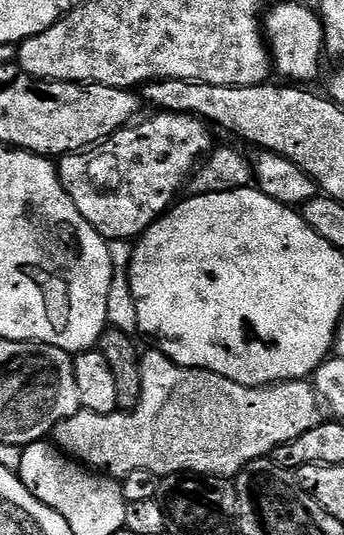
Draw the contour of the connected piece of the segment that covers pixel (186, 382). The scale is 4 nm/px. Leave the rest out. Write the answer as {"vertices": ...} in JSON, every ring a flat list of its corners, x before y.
{"vertices":[[146,349,141,356,143,392,136,408,116,414,100,414,83,408,75,416,60,422,55,431,55,442,70,458,78,459,84,465,118,480,123,480,131,472,139,472,140,470,155,472,162,476,170,474,214,474,216,478,232,479,240,470,247,468,247,464,251,464,260,458,269,458,273,450,287,444,287,440,295,440,295,436,303,436,303,432,311,432,311,428,315,428,319,423,326,421,326,411,323,409,321,397,317,395,317,389,314,388,312,381,274,382,271,386,244,386,243,384,235,384,235,380,227,380,227,376,219,376,210,370,200,370,199,368,175,364,161,349,152,349,149,351]]}

